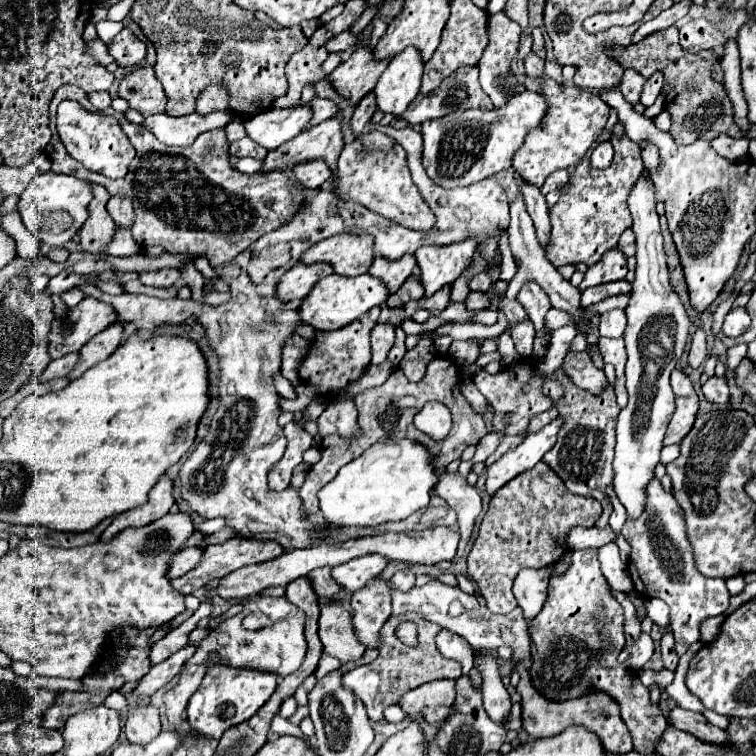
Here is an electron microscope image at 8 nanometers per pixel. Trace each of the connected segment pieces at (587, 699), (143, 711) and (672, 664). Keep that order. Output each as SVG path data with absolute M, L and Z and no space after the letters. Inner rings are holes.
M517 664L515 668L521 674L521 680L517 684L517 692L523 698L521 700L521 706L523 706L523 726L527 728L527 732L533 738L557 736L565 728L569 728L573 724L581 724L581 726L593 730L601 738L603 748L607 752L625 754L625 752L633 750L629 730L627 730L625 722L621 722L621 716L617 714L617 702L613 702L613 698L609 698L607 694L601 694L601 692L589 692L589 694L583 694L581 698L571 698L569 702L553 702L553 700L541 696L541 694L537 694L537 690L535 690L531 678L529 678L529 672L525 670L525 664Z
M153 706L131 708L125 722L127 740L133 744L147 744L161 732L159 710Z
M665 632L661 638L661 660L665 669L674 671L678 665L679 657L675 651L675 640L671 632Z

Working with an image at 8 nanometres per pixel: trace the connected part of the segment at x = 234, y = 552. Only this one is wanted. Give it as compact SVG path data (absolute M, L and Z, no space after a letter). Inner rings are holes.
M231 538L223 544L213 544L213 546L207 546L205 548L205 556L203 556L203 562L187 572L185 576L173 580L171 584L181 592L181 594L191 594L194 590L205 586L209 580L215 580L215 578L223 578L227 574L231 574L233 570L239 570L243 566L249 566L249 564L261 564L261 562L269 562L277 556L281 556L285 552L285 548L277 542L277 540L257 540L257 538Z

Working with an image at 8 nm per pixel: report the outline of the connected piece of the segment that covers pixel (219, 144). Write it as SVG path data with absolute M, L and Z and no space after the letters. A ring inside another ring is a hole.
M61 86L55 92L49 106L53 138L47 146L47 156L53 164L51 170L73 174L77 178L89 178L91 182L105 186L113 196L131 198L135 220L129 230L139 246L159 244L169 254L201 254L207 256L215 268L219 264L231 262L259 236L281 226L303 204L301 192L291 184L283 170L275 170L273 174L245 174L235 170L229 162L229 140L225 136L225 126L221 130L199 134L199 138L187 148L173 148L157 142L157 138L153 138L153 134L149 134L143 124L131 124L125 114L119 114L113 108L97 112L119 120L123 132L135 146L137 156L123 178L113 180L91 172L67 154L55 130L55 112L63 100L77 100L83 108L95 112L87 94L79 86Z

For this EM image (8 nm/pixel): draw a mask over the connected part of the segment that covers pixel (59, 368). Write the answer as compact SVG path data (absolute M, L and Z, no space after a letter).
M73 352L73 354L67 354L65 358L49 362L45 372L39 374L37 378L33 378L31 382L45 382L45 380L53 380L53 378L59 378L59 376L67 376L75 368L77 358L79 358L79 352Z

